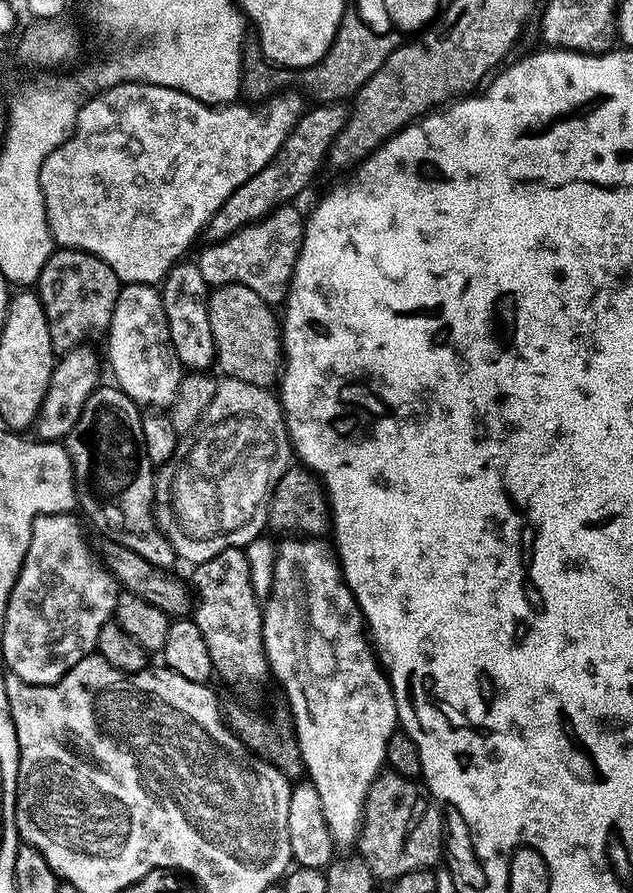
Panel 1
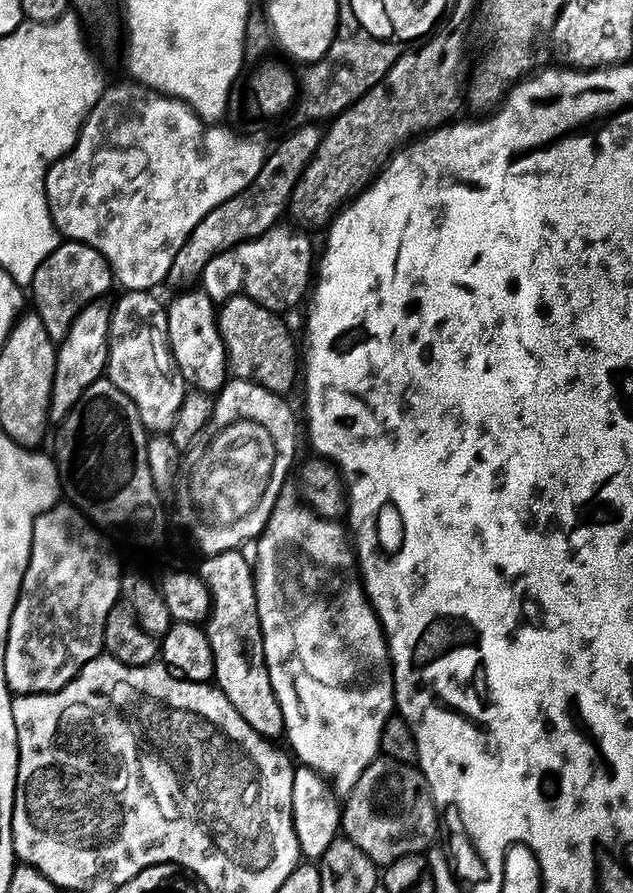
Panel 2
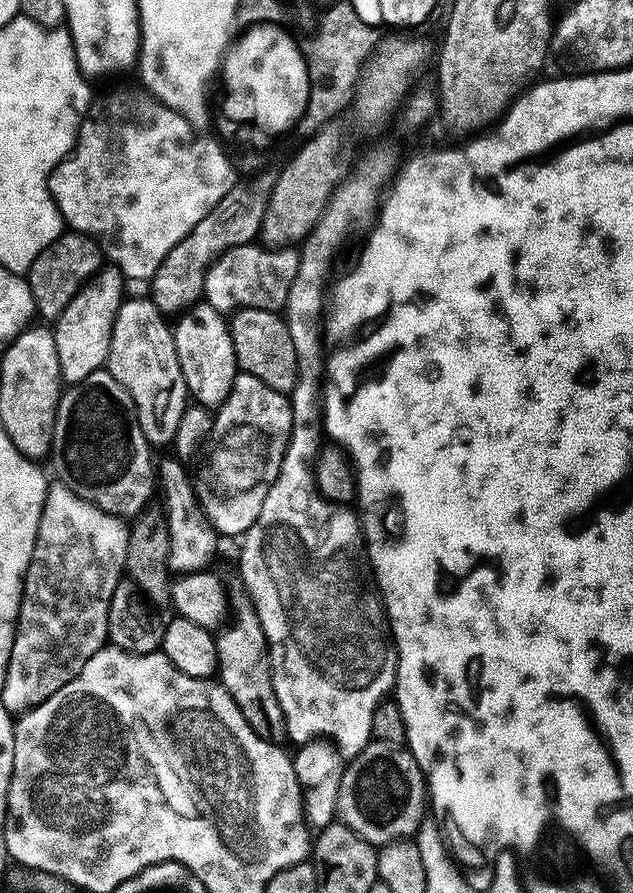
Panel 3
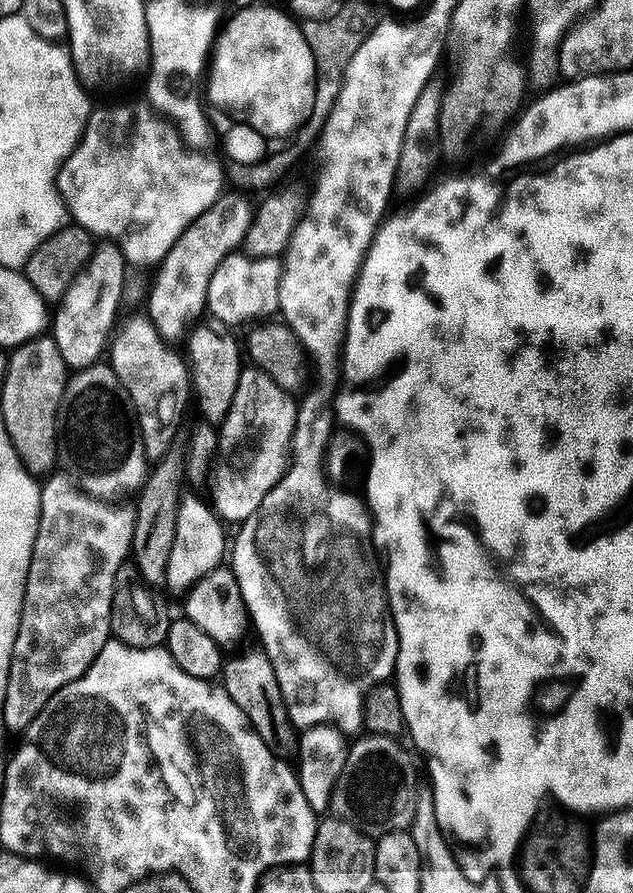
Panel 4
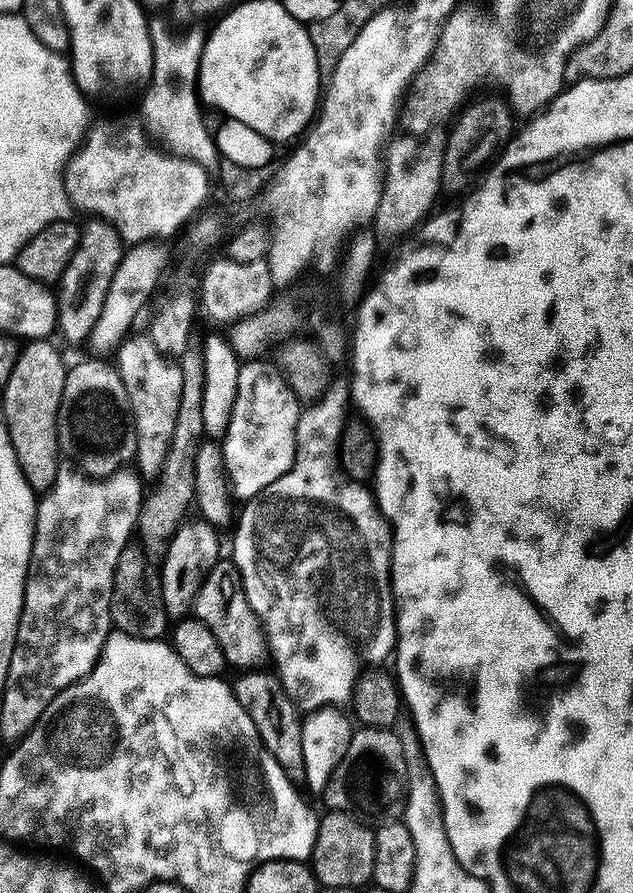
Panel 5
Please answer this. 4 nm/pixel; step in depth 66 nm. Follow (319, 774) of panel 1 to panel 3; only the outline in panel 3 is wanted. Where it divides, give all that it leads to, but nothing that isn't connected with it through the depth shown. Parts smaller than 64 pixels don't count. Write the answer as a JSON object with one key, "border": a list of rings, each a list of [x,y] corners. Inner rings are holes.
{"border":[[[360,192],[360,196],[352,196],[352,200],[340,200],[340,204],[329,203],[319,222],[315,224],[299,245],[300,262],[295,274],[295,280],[290,284],[290,294],[286,305],[286,319],[290,338],[294,342],[294,354],[298,362],[296,371],[296,385],[292,387],[290,399],[292,402],[292,429],[288,435],[288,445],[282,458],[282,470],[278,470],[278,478],[274,478],[274,486],[266,494],[266,502],[262,504],[262,510],[258,514],[256,521],[244,531],[240,548],[240,576],[243,587],[252,598],[252,604],[256,607],[256,613],[260,619],[260,625],[264,631],[264,637],[268,639],[267,659],[272,665],[272,681],[274,682],[274,694],[278,694],[278,702],[282,706],[282,714],[286,718],[288,727],[288,740],[293,745],[307,745],[315,741],[315,736],[329,736],[341,757],[353,758],[364,751],[364,747],[372,740],[372,723],[376,709],[384,703],[386,697],[396,687],[396,645],[390,639],[390,629],[384,611],[384,602],[380,599],[375,579],[370,571],[368,554],[364,547],[364,534],[360,530],[359,515],[351,507],[343,504],[331,504],[325,496],[320,495],[316,489],[316,477],[314,475],[314,461],[316,455],[320,453],[322,447],[322,379],[324,376],[324,361],[326,359],[326,348],[320,345],[322,340],[322,311],[326,306],[326,285],[329,283],[328,271],[332,268],[332,258],[336,250],[345,245],[346,238],[340,234],[340,224],[336,220],[348,220],[348,216],[355,216],[357,221],[363,221],[368,211],[373,211],[377,203],[372,200],[372,192]]]}

